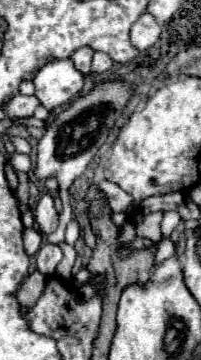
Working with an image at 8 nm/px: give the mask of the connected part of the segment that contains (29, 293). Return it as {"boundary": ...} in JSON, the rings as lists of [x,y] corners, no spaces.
{"boundary":[[[39,271],[30,273],[24,281],[22,281],[22,285],[18,287],[18,291],[16,291],[18,301],[20,301],[24,307],[34,306],[45,289],[46,280],[47,277]]]}

